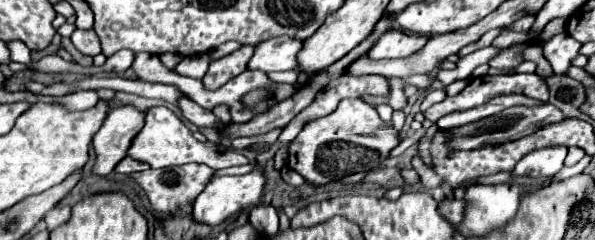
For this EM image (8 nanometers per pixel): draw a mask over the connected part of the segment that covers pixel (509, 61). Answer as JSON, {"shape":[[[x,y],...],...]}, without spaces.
{"shape":[[[516,44],[516,46],[510,46],[510,48],[502,50],[496,58],[492,58],[492,60],[490,60],[490,66],[498,66],[498,68],[506,68],[506,70],[510,70],[510,68],[518,66],[518,64],[522,62],[522,58],[520,58],[520,50],[522,50],[522,46],[520,46],[520,44]]]}

